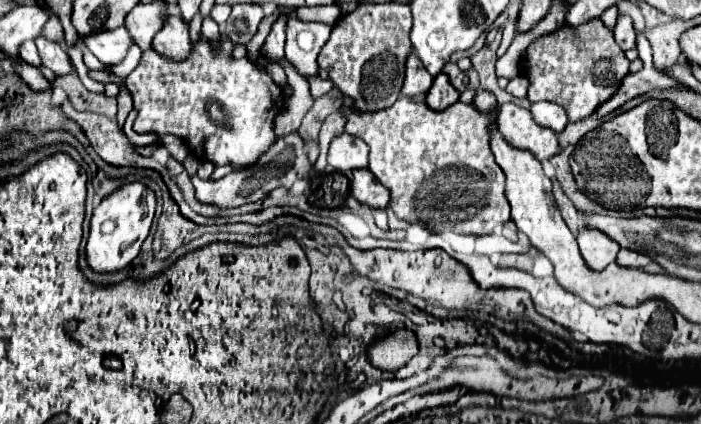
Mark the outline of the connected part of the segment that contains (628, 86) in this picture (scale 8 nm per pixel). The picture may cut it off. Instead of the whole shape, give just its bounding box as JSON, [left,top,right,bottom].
[596,34,682,116]

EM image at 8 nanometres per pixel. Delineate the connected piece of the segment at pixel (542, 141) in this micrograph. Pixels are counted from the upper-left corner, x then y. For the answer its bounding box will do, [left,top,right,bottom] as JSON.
[498,104,560,162]

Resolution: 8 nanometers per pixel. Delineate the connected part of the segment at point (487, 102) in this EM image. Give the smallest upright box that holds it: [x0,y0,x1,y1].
[474,90,496,110]

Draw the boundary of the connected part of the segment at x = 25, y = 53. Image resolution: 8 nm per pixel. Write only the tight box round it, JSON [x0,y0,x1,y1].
[20,44,42,68]

